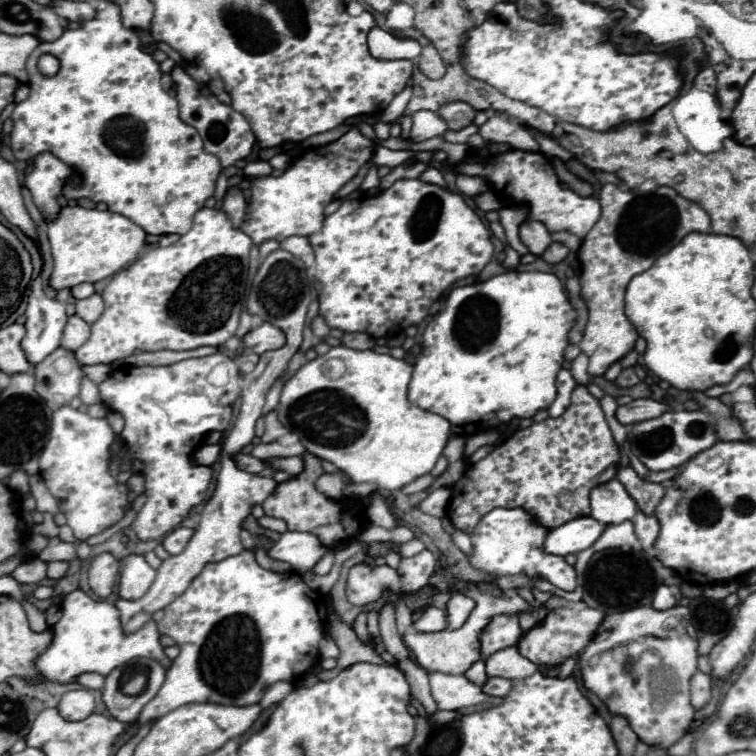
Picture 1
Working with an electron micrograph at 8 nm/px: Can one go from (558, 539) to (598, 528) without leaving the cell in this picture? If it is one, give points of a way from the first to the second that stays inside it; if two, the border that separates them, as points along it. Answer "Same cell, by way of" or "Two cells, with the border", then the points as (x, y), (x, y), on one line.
Same cell, by way of (578, 537)

